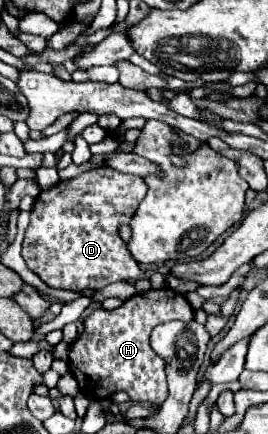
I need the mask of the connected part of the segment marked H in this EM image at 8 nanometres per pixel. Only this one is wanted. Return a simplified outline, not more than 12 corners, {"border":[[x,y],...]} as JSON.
{"border":[[150,289],[98,307],[68,347],[80,393],[160,405],[154,325],[194,321],[188,299]]}

